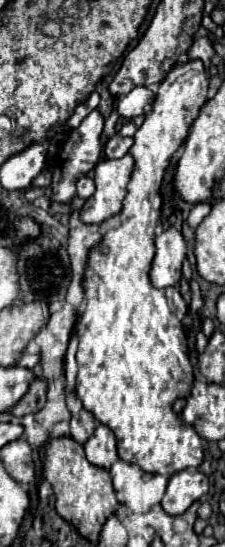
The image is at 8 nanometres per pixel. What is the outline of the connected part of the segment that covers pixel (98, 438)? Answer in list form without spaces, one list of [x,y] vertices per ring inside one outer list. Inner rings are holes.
[[[99,424],[95,428],[95,434],[85,442],[85,454],[91,464],[109,470],[109,466],[113,466],[113,462],[119,458],[113,432],[107,426]]]

